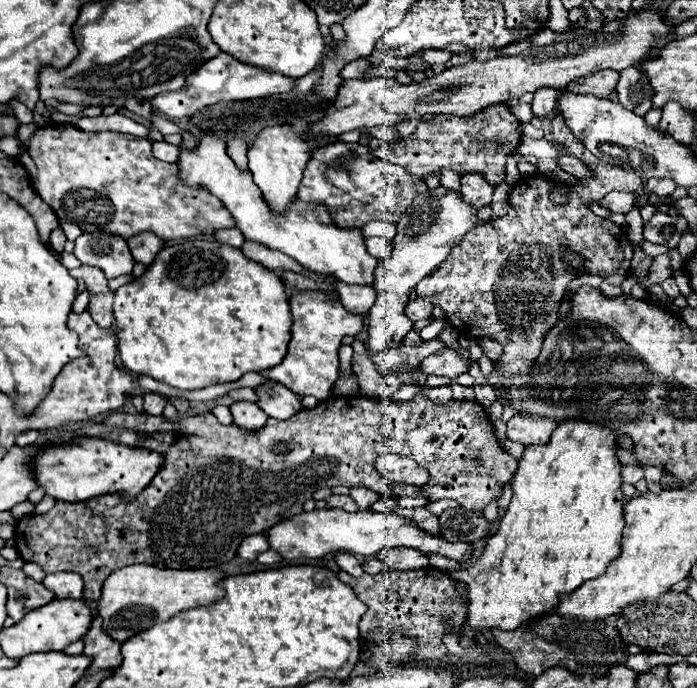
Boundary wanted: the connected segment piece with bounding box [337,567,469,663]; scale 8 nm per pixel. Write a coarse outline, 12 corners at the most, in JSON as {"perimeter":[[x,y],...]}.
{"perimeter":[[435,567],[337,579],[369,607],[361,635],[419,639],[411,661],[447,655],[467,595]]}

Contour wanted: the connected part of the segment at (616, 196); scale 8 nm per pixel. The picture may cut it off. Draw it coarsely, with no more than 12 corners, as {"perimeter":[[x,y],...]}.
{"perimeter":[[611,191],[599,205],[611,213],[629,213],[635,195],[627,191]]}

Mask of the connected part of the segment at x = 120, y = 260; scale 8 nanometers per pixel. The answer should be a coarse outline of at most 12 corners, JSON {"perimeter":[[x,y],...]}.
{"perimeter":[[83,233],[73,255],[103,269],[109,279],[135,265],[127,241],[109,233]]}

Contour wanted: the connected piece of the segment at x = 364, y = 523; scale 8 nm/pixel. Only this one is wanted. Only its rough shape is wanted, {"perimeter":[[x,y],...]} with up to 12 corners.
{"perimeter":[[315,509],[265,533],[287,561],[387,547],[459,563],[473,545],[445,541],[397,513]]}

